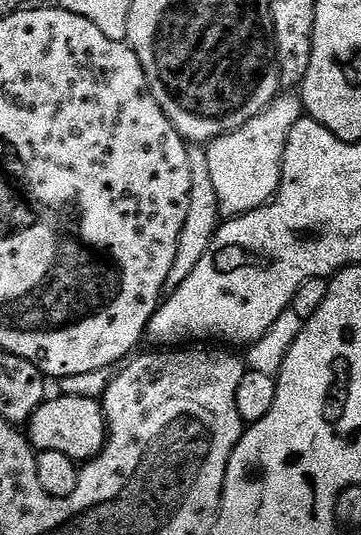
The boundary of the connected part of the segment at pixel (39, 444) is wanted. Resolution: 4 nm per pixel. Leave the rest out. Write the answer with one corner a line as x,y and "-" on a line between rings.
48,397
37,412
33,412
29,423
29,441
36,451
61,452
76,464
90,462
107,443
107,421
103,418
102,405
93,398

